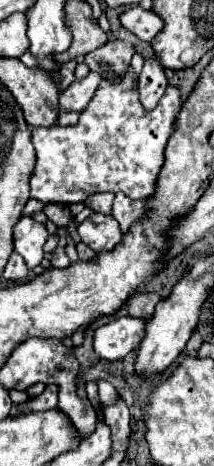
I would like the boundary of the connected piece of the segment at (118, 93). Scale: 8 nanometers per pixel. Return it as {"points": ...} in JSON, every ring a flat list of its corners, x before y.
{"points":[[133,67,127,69,127,73,119,81,103,79,89,101,89,105,81,111,77,125,69,127,35,127,33,129,33,145,37,151,37,163,31,175,31,197,43,201,43,203,61,203,71,205,85,201,93,193,101,191,123,191,125,195,133,199,143,199,155,193,157,177,165,163,165,147,169,143,171,133,175,131,175,119,183,107,181,91,175,85,169,85,161,101,155,109,147,111,139,101,139,89,137,89,137,75]]}

